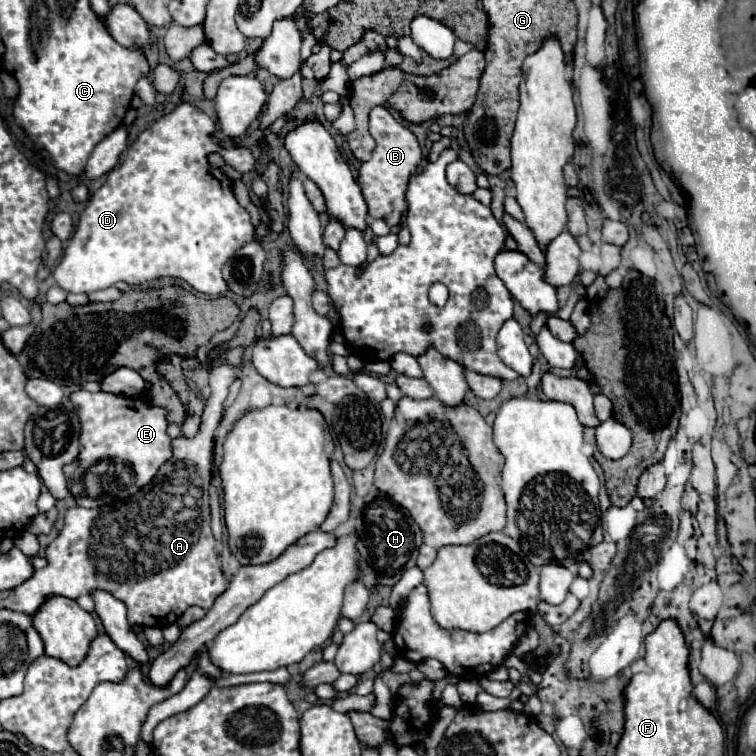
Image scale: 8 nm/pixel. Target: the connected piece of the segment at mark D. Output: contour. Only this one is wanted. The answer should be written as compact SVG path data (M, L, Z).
M181 101L171 113L155 121L149 129L127 149L125 159L107 173L105 183L89 197L85 211L79 217L79 229L75 229L53 277L59 287L69 293L91 293L107 289L117 281L129 285L141 285L157 277L179 277L193 289L205 295L221 295L227 291L223 279L223 263L239 251L239 247L253 241L255 227L249 221L249 213L237 203L231 179L209 163L209 155L221 155L233 169L249 173L255 169L255 157L249 147L221 147L215 139L215 121L189 101Z

